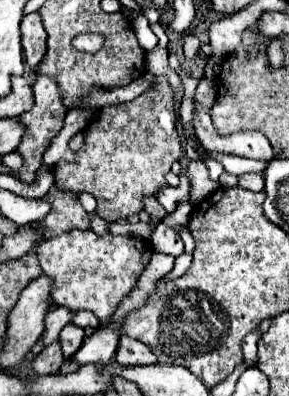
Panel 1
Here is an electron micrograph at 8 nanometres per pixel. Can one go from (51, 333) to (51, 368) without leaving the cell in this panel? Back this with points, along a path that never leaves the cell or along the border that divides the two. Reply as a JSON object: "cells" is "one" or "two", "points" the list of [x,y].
{"cells":"two","points":[[35,356],[38,356],[38,354],[40,354],[40,352],[42,352],[42,350],[44,350],[46,346],[49,346],[52,342],[59,340]]}

